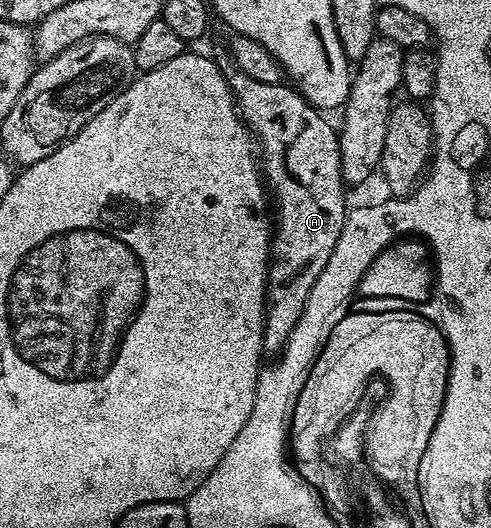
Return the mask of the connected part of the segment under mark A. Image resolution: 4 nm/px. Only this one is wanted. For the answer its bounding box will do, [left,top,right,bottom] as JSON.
[218,53,349,355]

